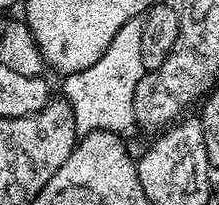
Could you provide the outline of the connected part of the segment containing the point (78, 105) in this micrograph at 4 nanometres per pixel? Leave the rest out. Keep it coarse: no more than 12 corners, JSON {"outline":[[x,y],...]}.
{"outline":[[132,18],[89,68],[64,75],[78,135],[134,125],[146,73]]}

